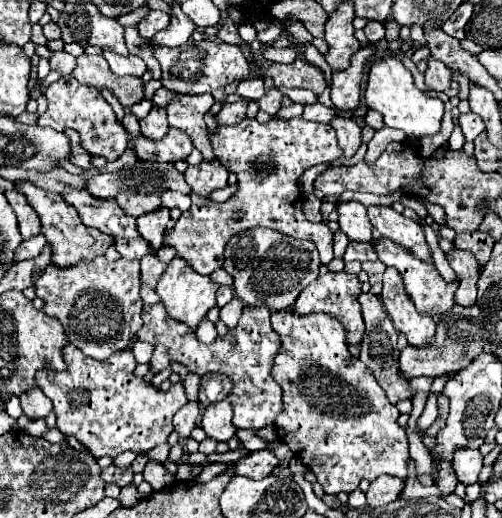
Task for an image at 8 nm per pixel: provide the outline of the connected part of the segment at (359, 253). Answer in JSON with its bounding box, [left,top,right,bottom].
[343,242,377,262]

